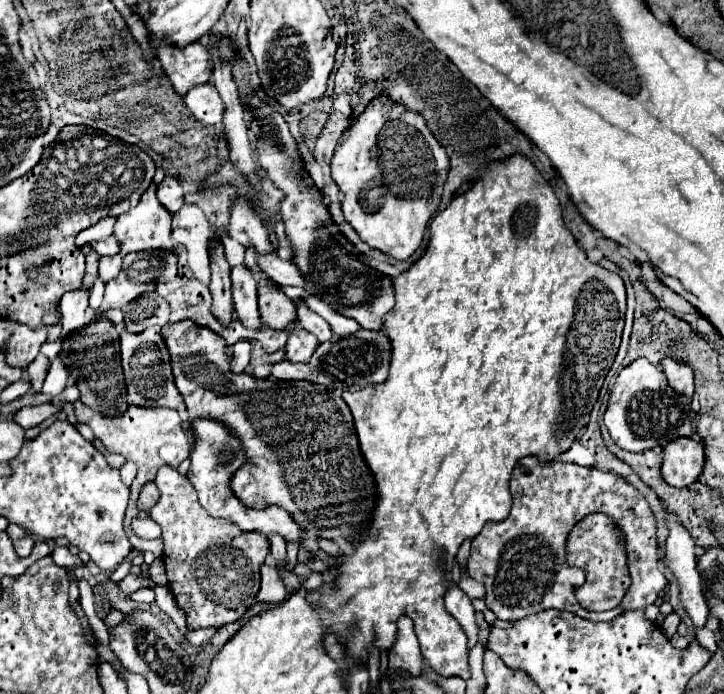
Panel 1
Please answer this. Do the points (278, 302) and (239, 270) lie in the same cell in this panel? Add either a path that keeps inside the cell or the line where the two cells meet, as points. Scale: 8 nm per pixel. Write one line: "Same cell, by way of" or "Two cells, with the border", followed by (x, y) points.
Two cells, with the border (261, 276), (259, 278), (257, 286), (257, 298), (260, 319), (263, 320), (263, 326)

